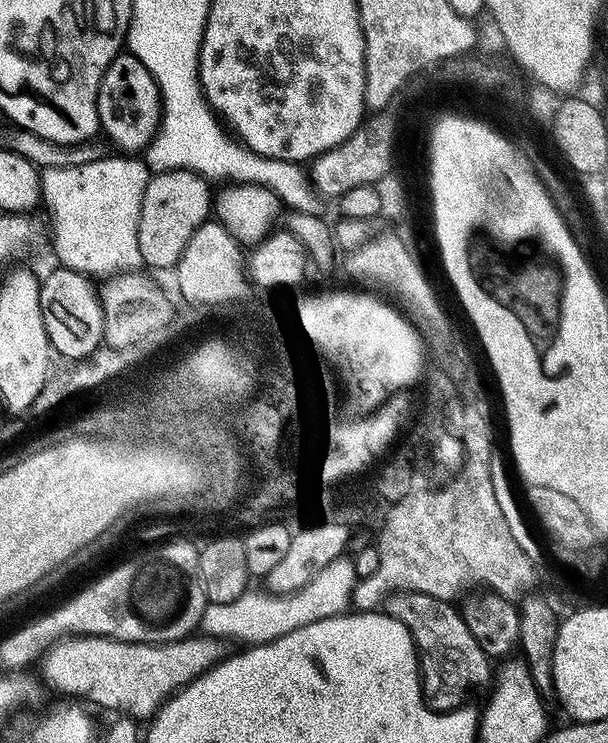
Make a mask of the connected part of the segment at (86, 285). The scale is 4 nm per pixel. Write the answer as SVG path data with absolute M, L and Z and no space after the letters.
M56 266L48 277L41 279L40 290L42 320L53 349L68 362L87 360L104 344L104 311L97 285L83 272Z

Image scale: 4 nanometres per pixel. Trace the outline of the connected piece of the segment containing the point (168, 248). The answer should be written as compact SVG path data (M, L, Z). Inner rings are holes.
M171 168L169 172L155 173L149 179L146 190L142 194L142 210L138 218L138 250L142 250L144 264L149 269L175 269L176 263L182 258L182 250L186 250L186 242L194 238L194 230L209 219L214 208L214 196L208 193L209 181L197 172L188 172L185 168Z

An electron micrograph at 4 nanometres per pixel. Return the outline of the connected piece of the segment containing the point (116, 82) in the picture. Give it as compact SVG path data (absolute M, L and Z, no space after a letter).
M121 54L112 59L102 82L98 86L96 105L98 106L98 118L100 119L103 135L113 145L116 143L120 147L117 149L121 153L140 154L152 143L152 139L155 138L160 125L160 91L150 74L150 70L146 70L146 66L142 66L142 62L138 62L136 56Z

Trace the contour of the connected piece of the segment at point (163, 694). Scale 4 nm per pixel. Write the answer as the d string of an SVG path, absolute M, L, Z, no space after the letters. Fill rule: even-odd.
M193 634L184 637L182 640L175 640L174 642L166 642L165 644L139 644L138 642L126 642L125 640L111 640L109 636L69 636L63 640L57 640L46 652L43 653L42 659L39 661L38 667L40 667L39 675L42 677L43 683L48 684L56 692L65 692L65 697L68 698L84 698L80 696L89 696L96 704L101 704L104 708L109 708L110 711L116 712L112 714L123 714L125 716L131 716L133 718L151 718L155 716L160 707L172 697L175 692L180 691L181 688L186 687L191 680L197 680L204 672L210 671L215 664L220 663L225 659L226 651L225 641L214 640L211 636L203 634Z

